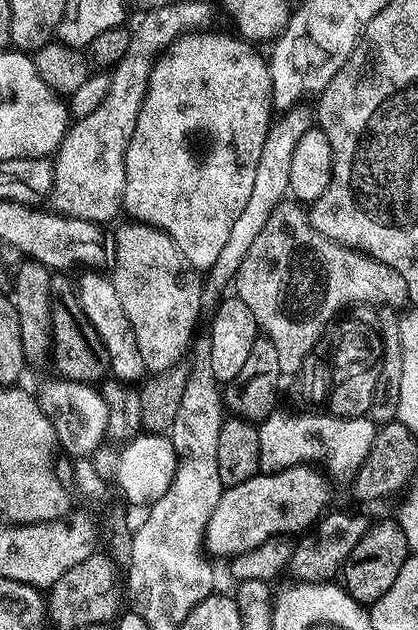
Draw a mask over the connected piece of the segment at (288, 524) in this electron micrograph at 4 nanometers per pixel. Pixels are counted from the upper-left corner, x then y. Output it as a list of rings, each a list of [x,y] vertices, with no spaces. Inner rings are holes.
[[[304,463],[291,465],[279,473],[260,472],[253,479],[245,479],[245,483],[224,488],[221,499],[209,519],[205,542],[208,554],[215,559],[218,557],[229,559],[265,543],[270,537],[282,537],[292,535],[291,533],[299,535],[310,530],[315,522],[328,512],[327,504],[331,501],[331,485],[327,479],[329,480],[329,477],[326,472],[320,471],[314,464]]]

